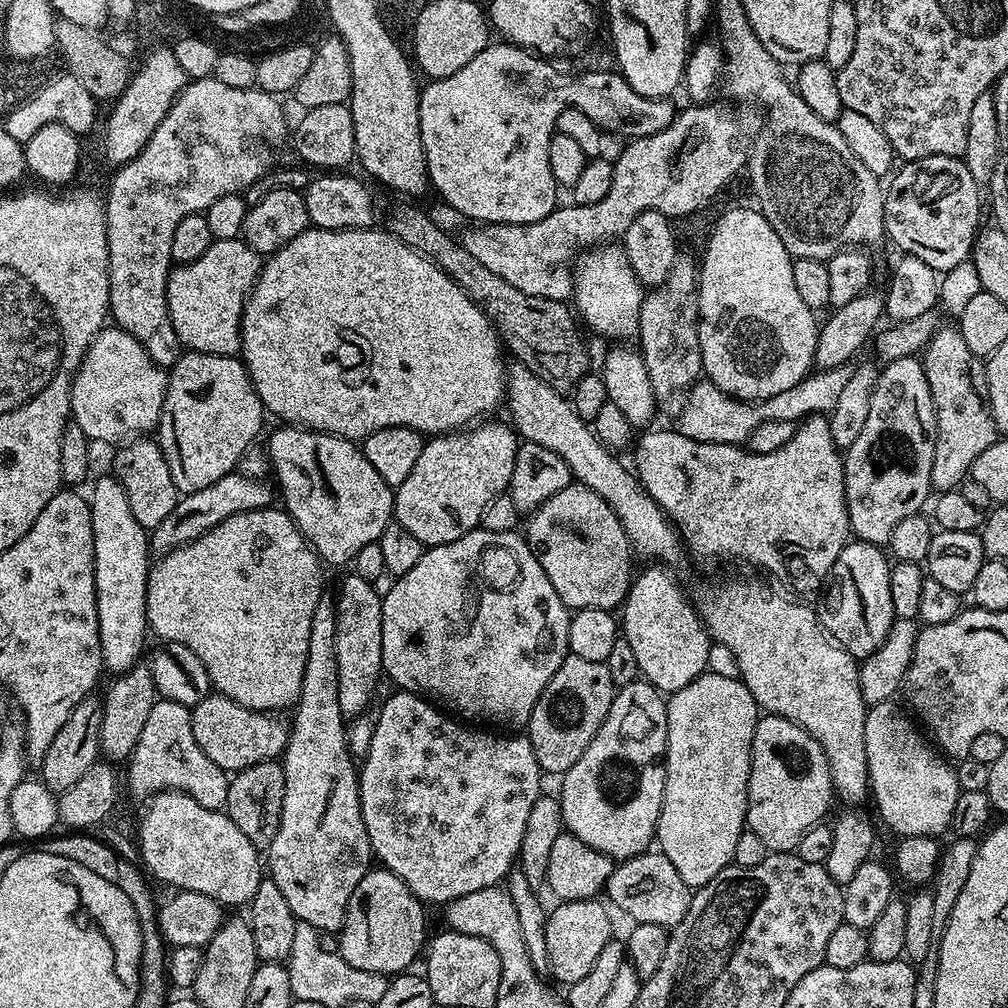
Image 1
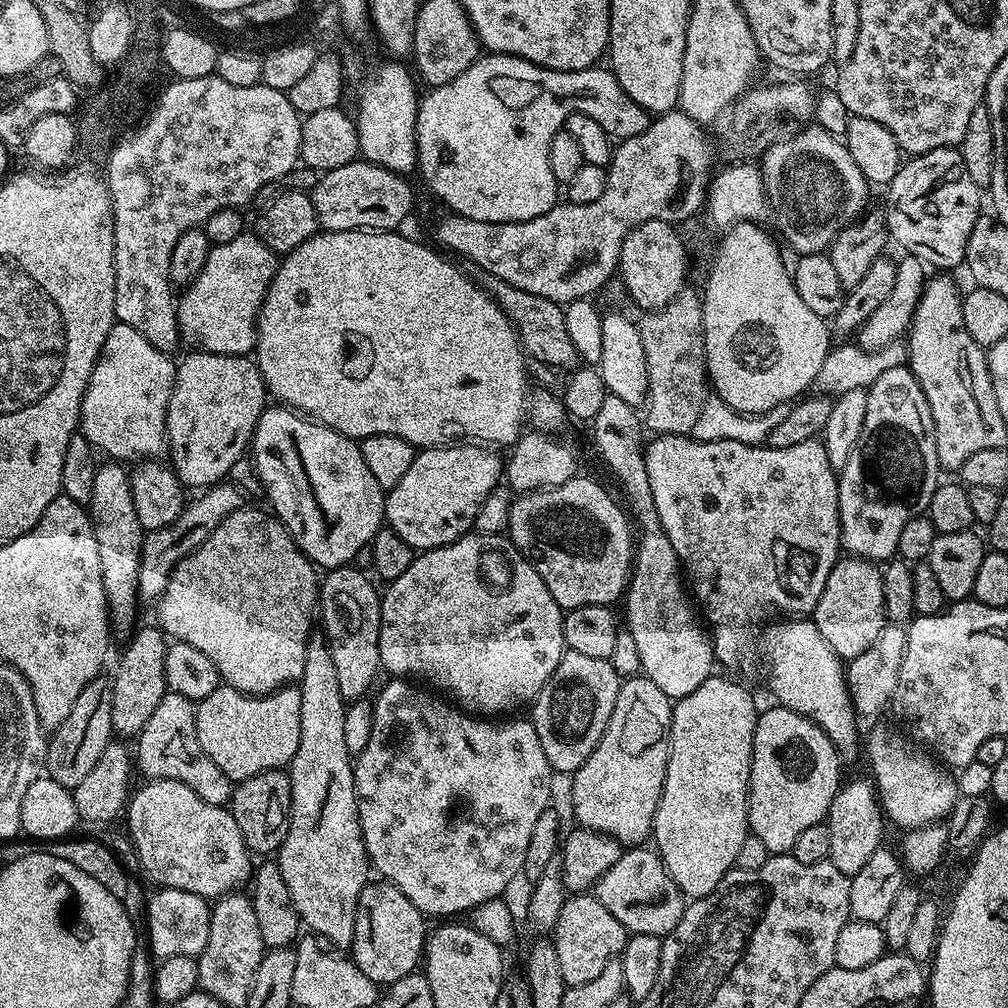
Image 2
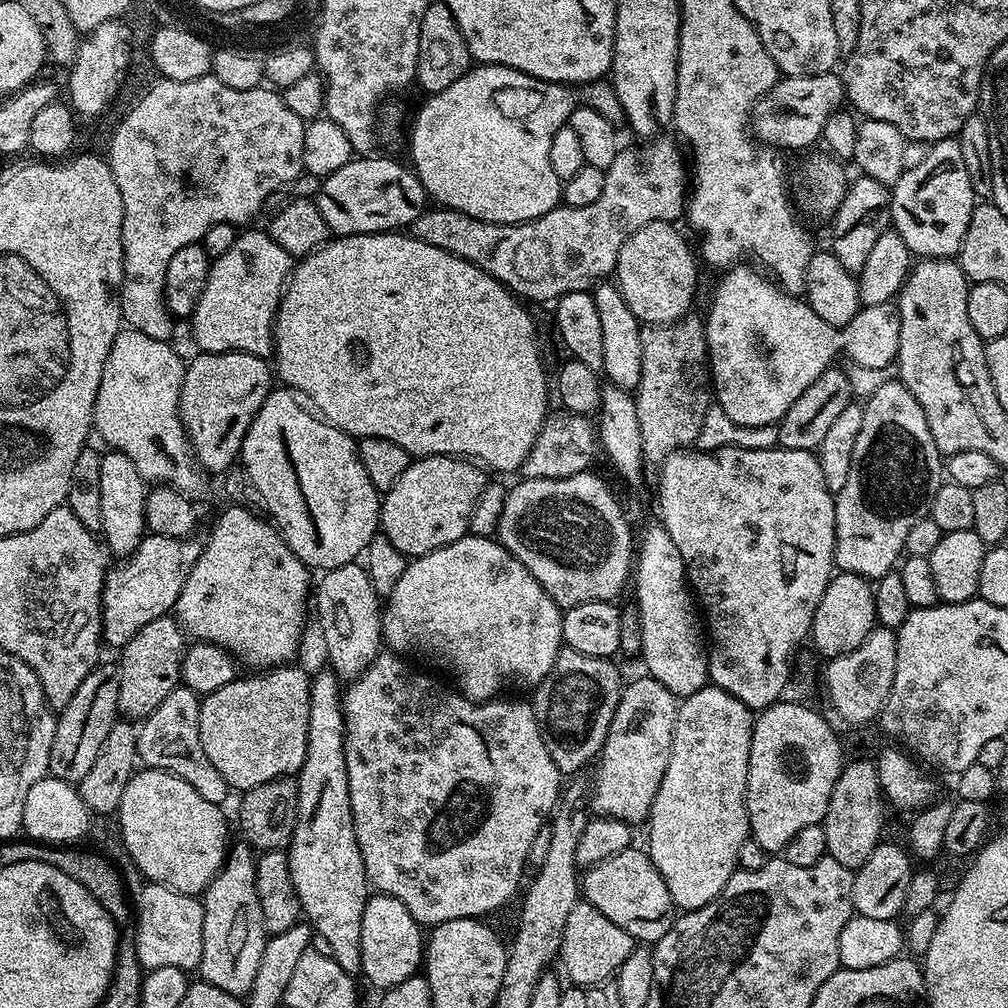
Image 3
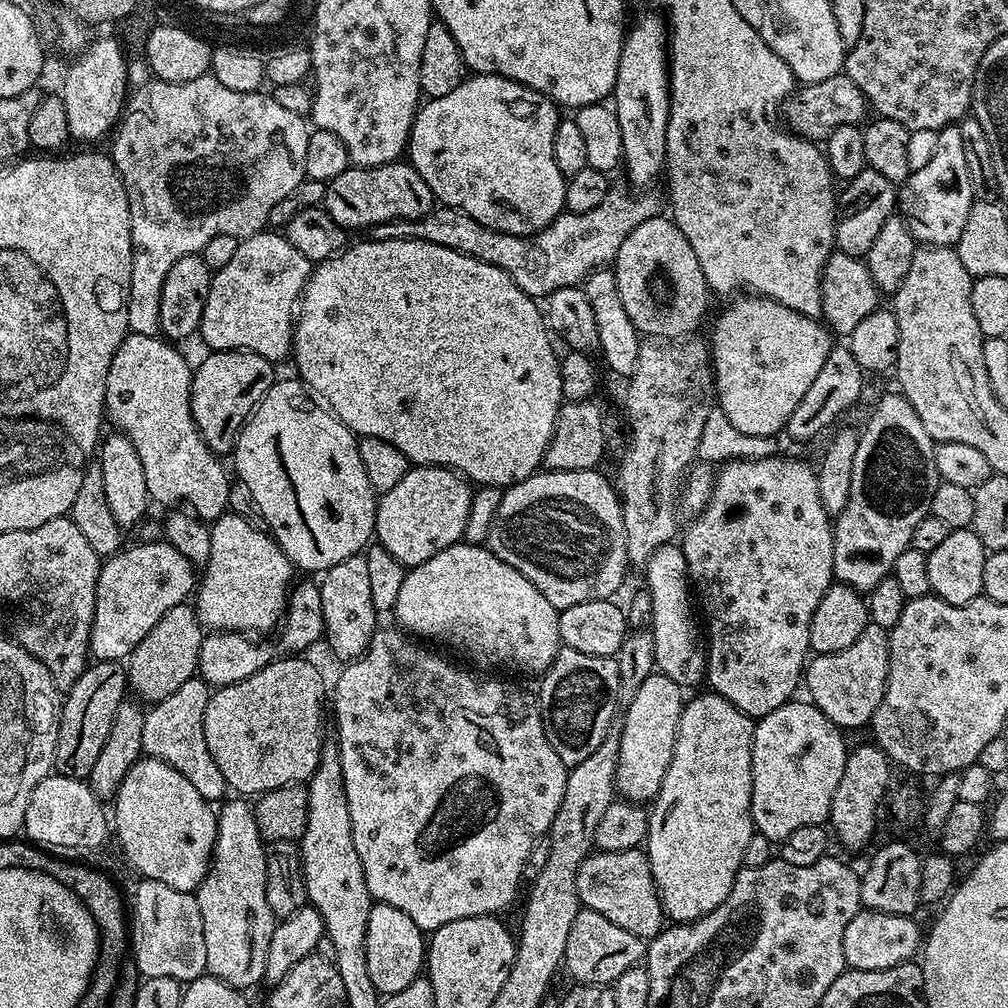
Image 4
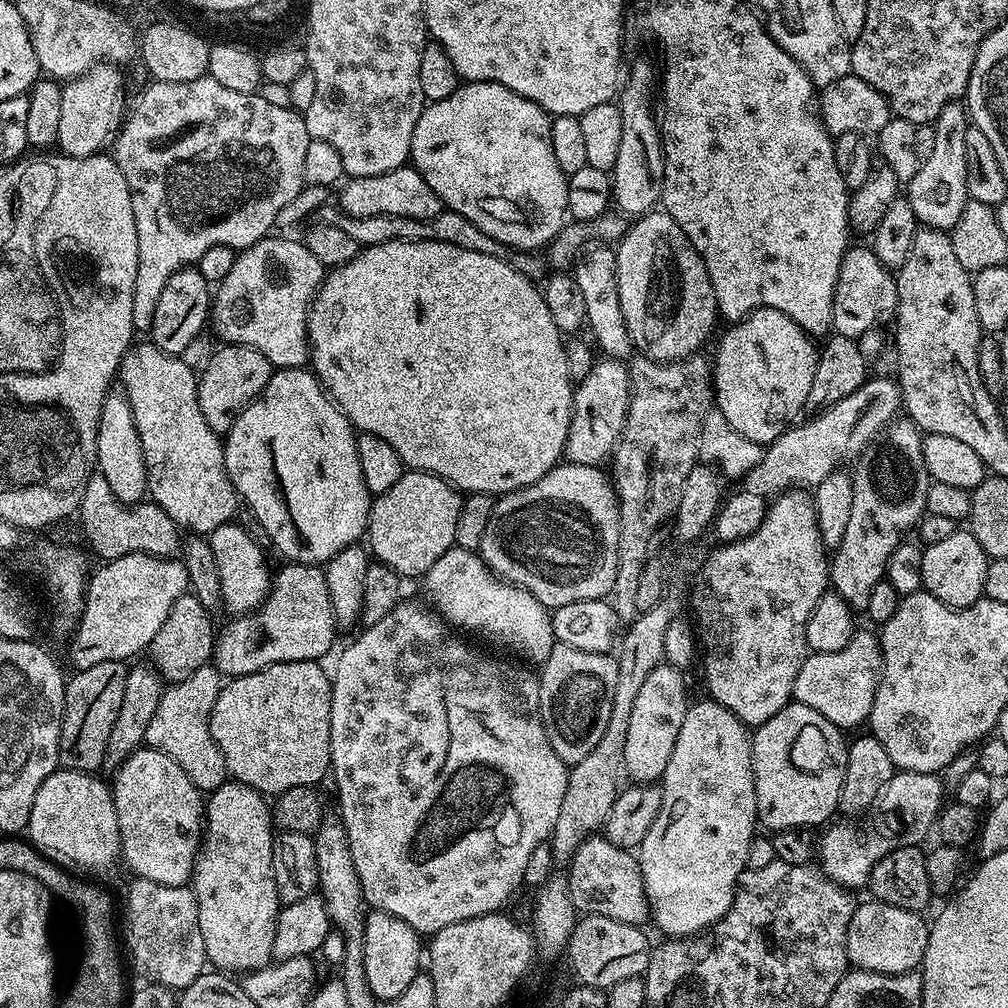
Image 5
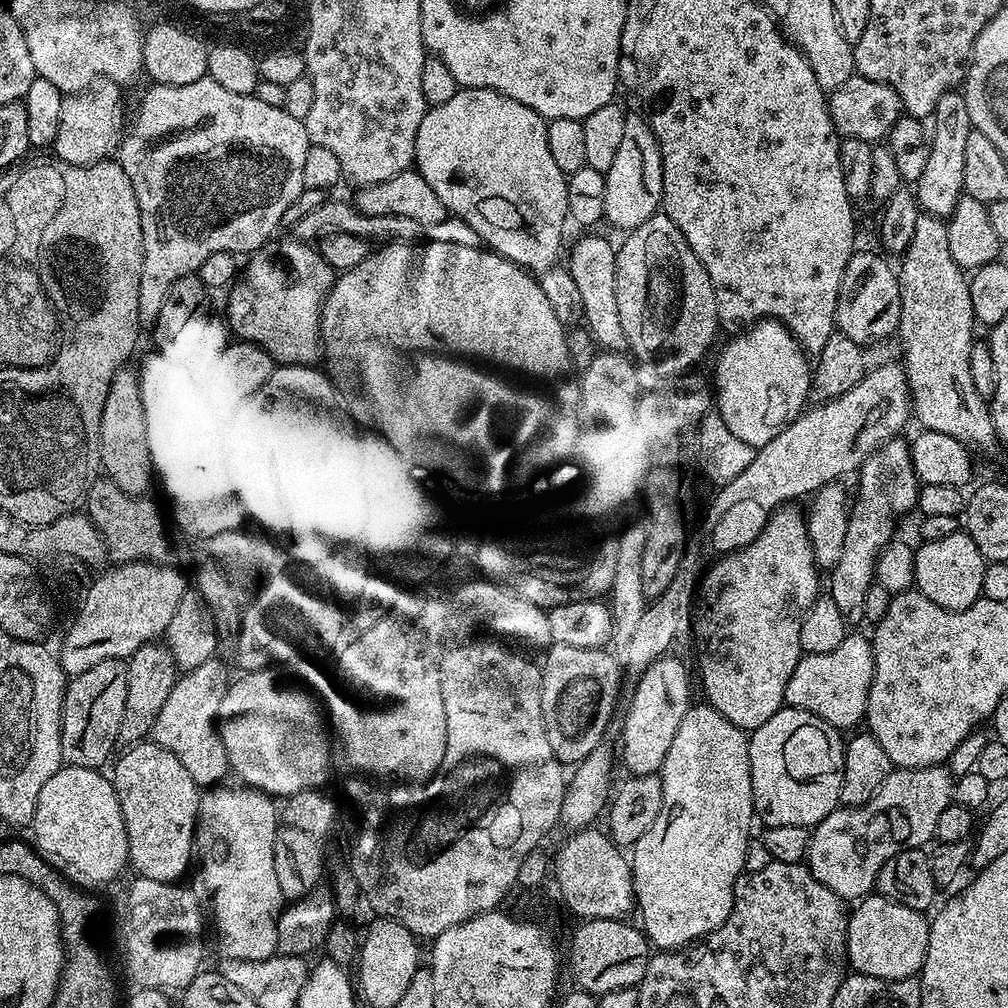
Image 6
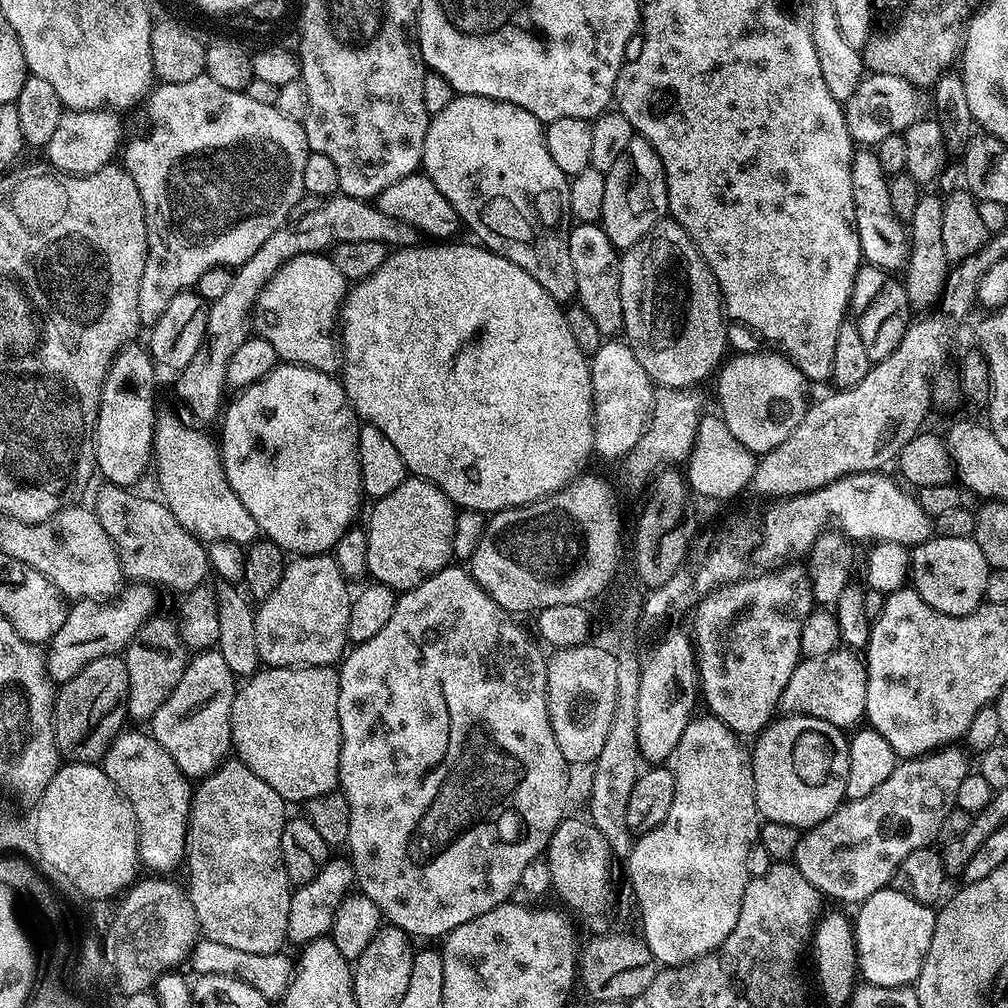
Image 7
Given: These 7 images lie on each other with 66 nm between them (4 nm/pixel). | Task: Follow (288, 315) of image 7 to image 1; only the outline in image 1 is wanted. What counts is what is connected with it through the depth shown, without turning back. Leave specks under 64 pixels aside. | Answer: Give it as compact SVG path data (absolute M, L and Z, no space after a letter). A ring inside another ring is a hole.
M237 238L213 240L202 258L173 267L169 271L166 298L170 322L174 326L174 334L178 334L181 345L187 351L215 356L236 356L240 352L240 319L244 313L244 301L260 277L261 267L260 253L253 250L243 238Z

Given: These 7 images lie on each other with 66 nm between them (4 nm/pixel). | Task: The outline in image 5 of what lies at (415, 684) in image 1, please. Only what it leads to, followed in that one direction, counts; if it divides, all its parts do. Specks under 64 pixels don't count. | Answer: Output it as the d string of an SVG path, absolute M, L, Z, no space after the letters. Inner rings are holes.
M455 546L446 550L446 554L442 554L438 562L424 573L422 583L425 598L433 604L435 615L445 624L453 629L461 628L456 629L461 633L473 632L486 643L529 660L524 661L529 665L543 665L552 645L557 643L549 609L519 584L497 576L476 552Z

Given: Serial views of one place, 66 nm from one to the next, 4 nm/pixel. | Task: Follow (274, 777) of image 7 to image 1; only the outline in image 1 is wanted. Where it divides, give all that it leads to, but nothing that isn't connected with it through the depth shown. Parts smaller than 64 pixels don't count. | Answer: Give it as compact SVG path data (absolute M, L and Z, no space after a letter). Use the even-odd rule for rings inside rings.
M210 694L202 702L198 702L191 709L192 725L194 726L194 742L202 746L202 754L214 762L214 766L221 768L223 772L235 774L254 766L263 760L274 760L284 755L284 748L288 745L289 725L279 719L279 715L270 712L255 712L249 708L243 708L238 702L219 694Z

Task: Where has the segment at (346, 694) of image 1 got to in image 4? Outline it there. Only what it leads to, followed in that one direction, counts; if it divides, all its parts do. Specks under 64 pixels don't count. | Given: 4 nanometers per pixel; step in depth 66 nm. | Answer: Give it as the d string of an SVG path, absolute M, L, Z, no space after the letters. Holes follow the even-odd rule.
M361 554L346 558L346 562L338 562L338 566L323 573L319 585L324 619L323 639L326 644L328 640L333 654L340 662L358 659L378 627L378 613L374 610L374 602L370 602L370 577L366 558Z

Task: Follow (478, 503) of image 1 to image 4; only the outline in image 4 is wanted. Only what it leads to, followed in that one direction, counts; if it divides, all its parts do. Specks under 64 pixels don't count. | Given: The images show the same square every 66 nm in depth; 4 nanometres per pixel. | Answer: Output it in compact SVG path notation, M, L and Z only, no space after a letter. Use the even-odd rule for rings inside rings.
M412 466L394 486L394 490L383 493L376 505L376 531L375 539L398 562L404 564L405 569L416 568L422 562L434 558L442 550L446 550L452 544L461 543L466 530L466 514L470 514L470 502L474 488L465 477L457 474L450 468L438 468L435 466Z

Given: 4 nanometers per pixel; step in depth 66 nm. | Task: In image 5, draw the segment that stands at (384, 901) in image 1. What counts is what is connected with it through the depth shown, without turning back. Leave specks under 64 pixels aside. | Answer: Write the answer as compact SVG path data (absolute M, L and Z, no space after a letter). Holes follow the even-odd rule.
M375 910L369 911L364 918L364 961L366 962L366 979L370 981L370 990L374 990L377 1000L383 1002L398 998L410 982L421 971L420 956L422 960L422 948L420 952L421 933L412 929L402 918L394 918L394 914L386 914Z

